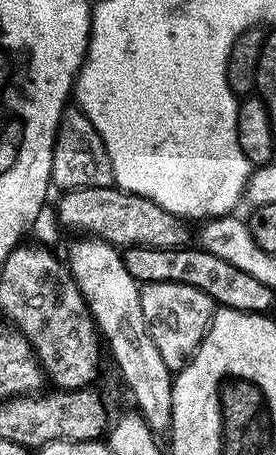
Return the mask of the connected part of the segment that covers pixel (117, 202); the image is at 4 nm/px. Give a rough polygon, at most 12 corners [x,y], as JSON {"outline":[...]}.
{"outline":[[120,187],[63,191],[66,228],[130,248],[185,245],[183,217]]}

